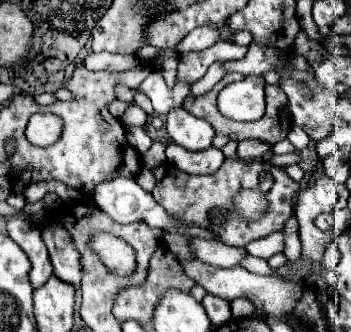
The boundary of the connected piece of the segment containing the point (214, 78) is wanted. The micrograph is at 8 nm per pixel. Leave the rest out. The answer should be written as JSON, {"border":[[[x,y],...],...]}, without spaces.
{"border":[[[221,62],[213,64],[213,66],[207,70],[207,74],[191,86],[189,96],[201,96],[201,94],[209,92],[209,90],[223,78],[223,74],[225,74],[225,72],[223,72],[223,68],[221,68]]]}

